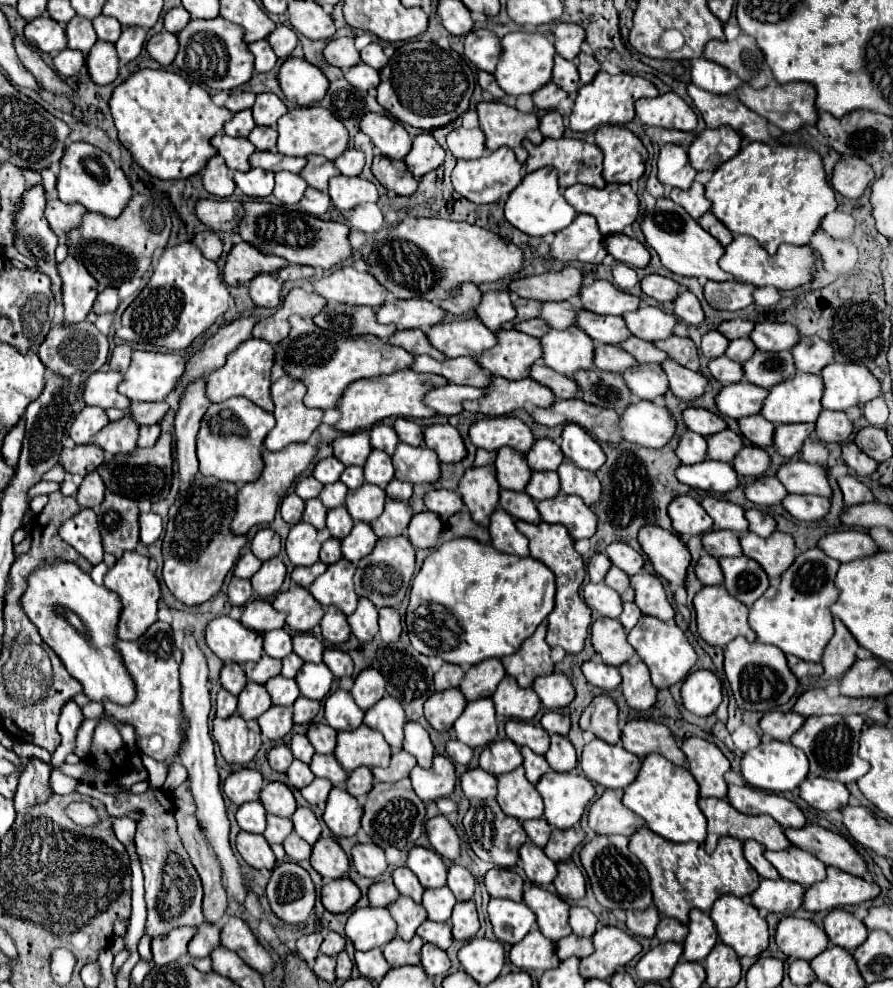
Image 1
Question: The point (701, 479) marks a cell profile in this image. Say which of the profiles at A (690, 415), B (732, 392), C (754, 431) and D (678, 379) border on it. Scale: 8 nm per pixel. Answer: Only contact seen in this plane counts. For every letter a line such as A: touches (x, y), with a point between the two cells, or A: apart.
A: apart
B: apart
C: apart
D: apart

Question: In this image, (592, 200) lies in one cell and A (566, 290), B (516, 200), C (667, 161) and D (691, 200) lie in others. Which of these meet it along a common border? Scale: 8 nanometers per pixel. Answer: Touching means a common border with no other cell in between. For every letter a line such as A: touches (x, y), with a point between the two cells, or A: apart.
A: apart
B: touches (568, 202)
C: apart
D: apart

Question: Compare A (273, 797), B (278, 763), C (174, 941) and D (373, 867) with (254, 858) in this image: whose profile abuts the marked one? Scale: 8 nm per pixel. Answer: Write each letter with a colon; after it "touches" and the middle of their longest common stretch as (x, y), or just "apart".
A: apart
B: apart
C: apart
D: apart

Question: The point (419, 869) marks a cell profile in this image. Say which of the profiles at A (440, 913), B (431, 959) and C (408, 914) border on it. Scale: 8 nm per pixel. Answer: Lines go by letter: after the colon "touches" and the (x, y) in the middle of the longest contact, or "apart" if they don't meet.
A: touches (435, 887)
B: apart
C: apart

